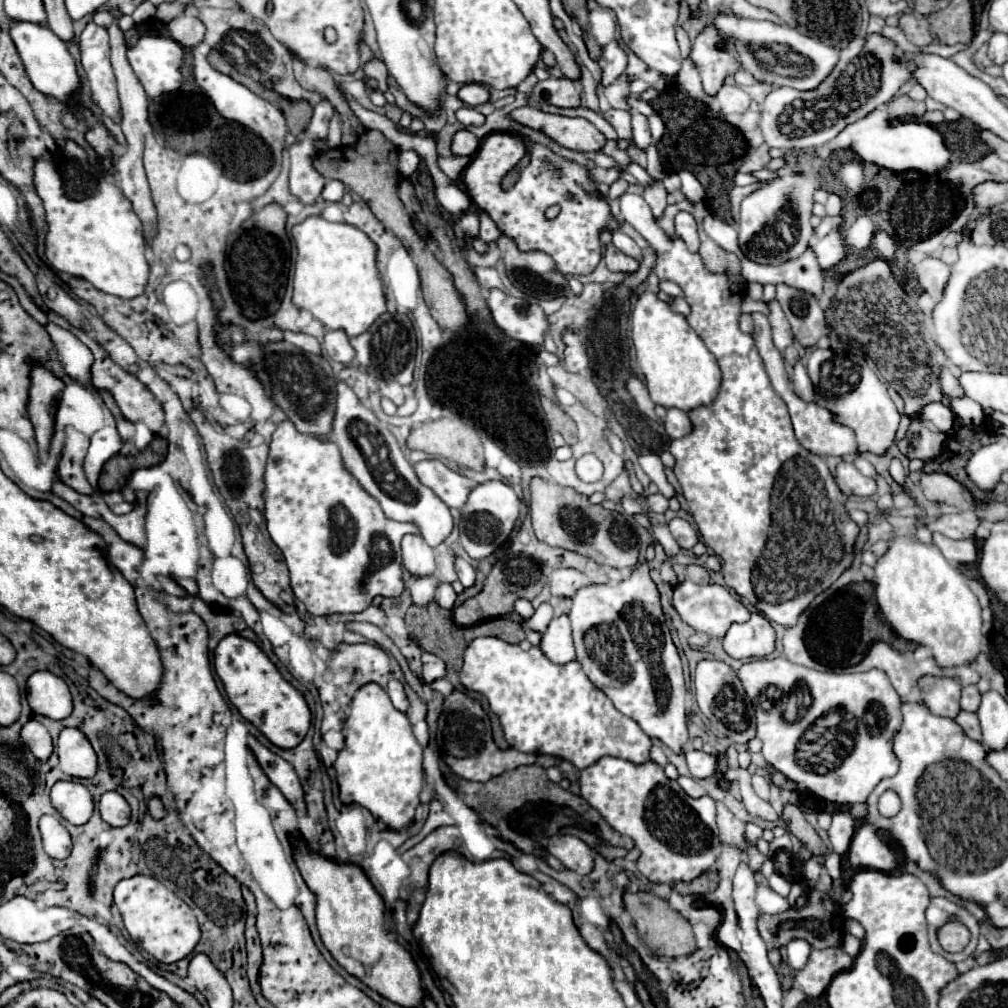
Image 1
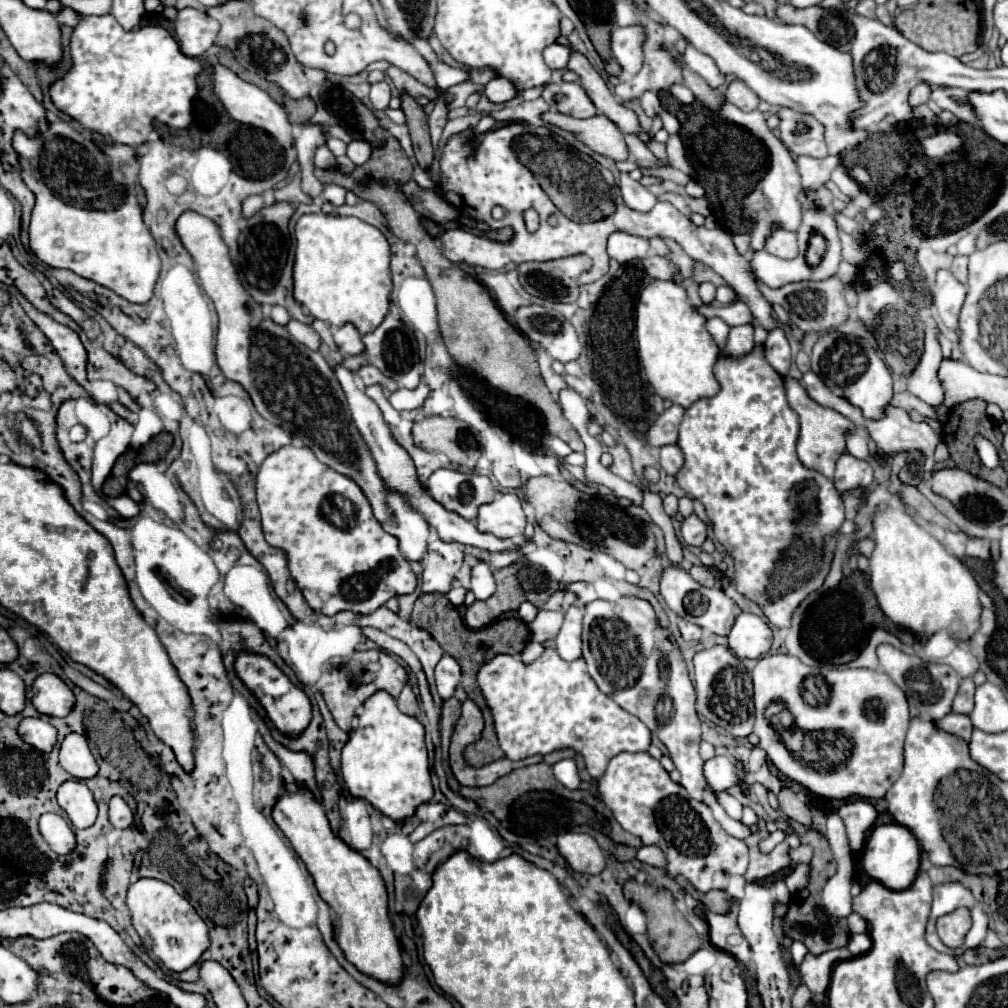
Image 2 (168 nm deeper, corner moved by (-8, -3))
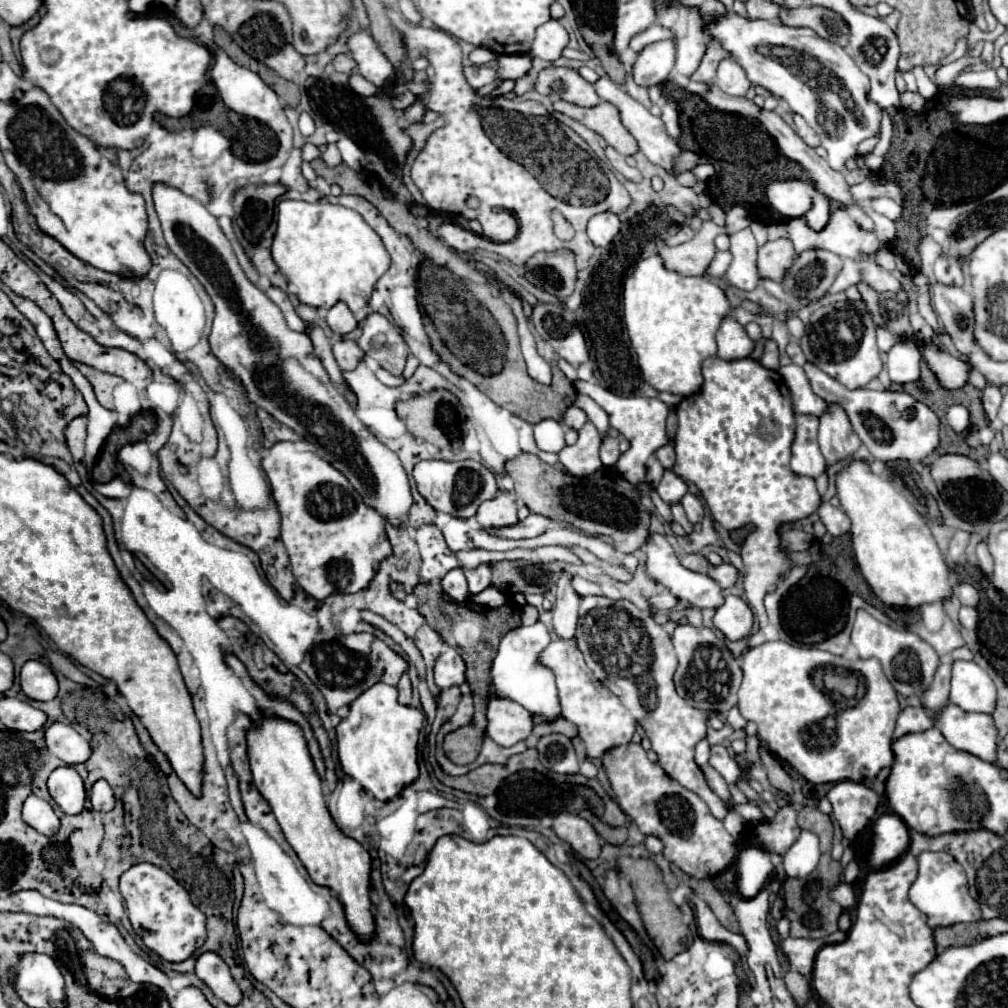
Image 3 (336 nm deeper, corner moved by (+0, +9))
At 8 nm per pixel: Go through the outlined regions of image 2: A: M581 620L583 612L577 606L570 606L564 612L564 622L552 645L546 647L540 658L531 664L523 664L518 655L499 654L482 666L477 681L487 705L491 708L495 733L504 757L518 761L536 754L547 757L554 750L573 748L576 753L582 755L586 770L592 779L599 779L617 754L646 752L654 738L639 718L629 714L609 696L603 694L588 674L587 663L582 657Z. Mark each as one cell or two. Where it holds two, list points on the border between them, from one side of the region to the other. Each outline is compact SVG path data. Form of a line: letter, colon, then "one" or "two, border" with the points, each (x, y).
A: two, border (552, 645), (564, 659), (571, 660), (579, 656), (581, 657)

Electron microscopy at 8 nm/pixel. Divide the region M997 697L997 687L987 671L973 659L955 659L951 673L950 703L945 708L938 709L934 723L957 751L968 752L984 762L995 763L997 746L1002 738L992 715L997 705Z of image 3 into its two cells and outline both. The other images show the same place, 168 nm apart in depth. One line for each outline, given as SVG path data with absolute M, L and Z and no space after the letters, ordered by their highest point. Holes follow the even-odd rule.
M955 659L951 673L950 704L965 712L992 713L997 697L997 687L987 671L973 659Z
M949 703L938 709L934 723L957 751L968 752L984 762L997 761L997 746L1002 736L992 713L965 712Z

